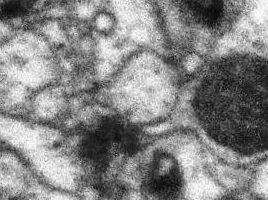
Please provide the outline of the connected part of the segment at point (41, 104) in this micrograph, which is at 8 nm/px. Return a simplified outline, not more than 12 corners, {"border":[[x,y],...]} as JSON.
{"border":[[56,84],[35,93],[32,116],[52,122],[69,110],[69,96]]}

